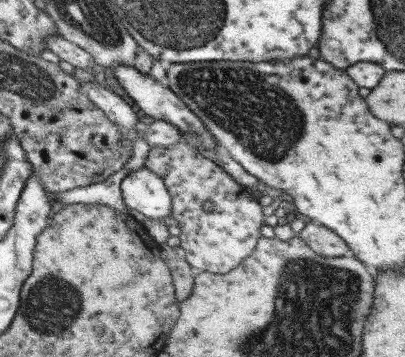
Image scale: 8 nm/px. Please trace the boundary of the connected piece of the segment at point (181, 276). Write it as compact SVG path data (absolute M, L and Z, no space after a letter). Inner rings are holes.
M169 244L162 245L164 261L172 270L175 287L175 298L179 302L187 300L195 288L195 278L198 271L184 257L179 249L171 248Z

